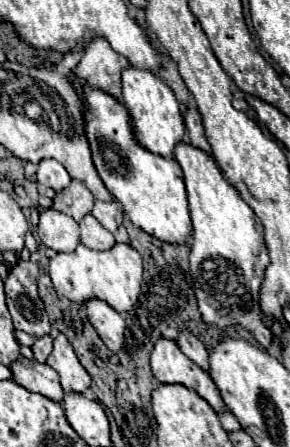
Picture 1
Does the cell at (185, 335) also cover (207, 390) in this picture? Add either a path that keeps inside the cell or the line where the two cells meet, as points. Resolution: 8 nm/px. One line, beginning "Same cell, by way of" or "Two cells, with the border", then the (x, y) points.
Two cells, with the border (176, 342), (180, 350), (192, 362), (198, 364), (202, 370), (208, 371)

